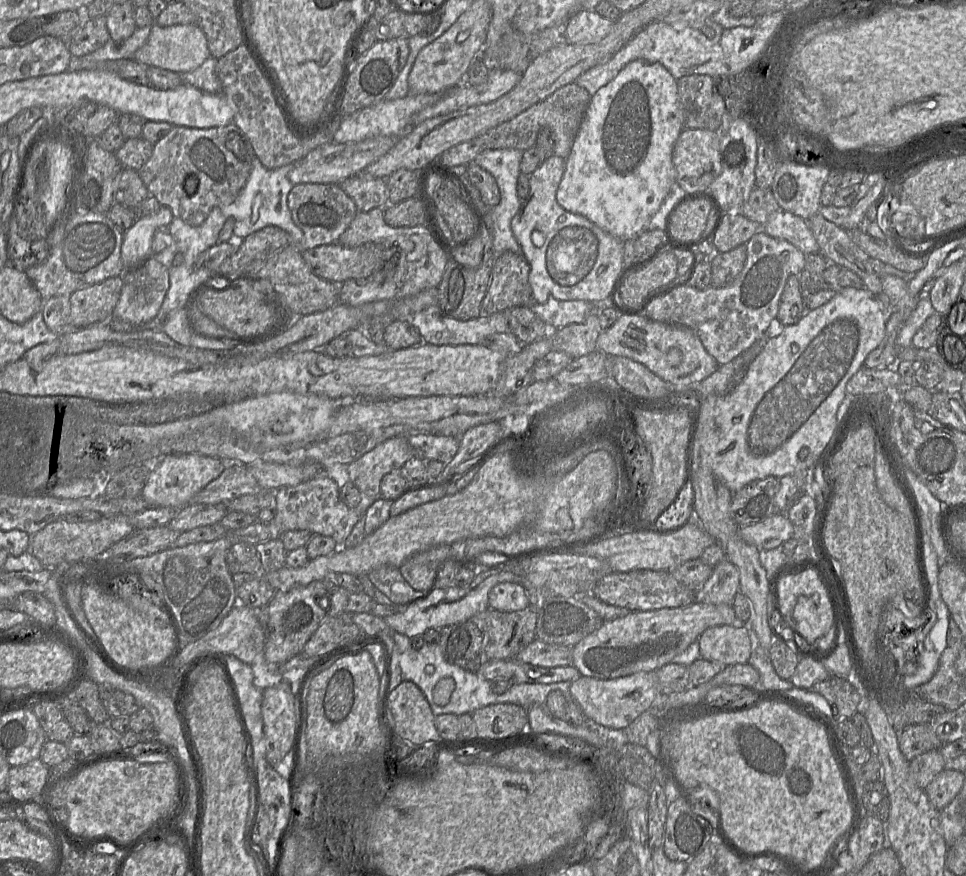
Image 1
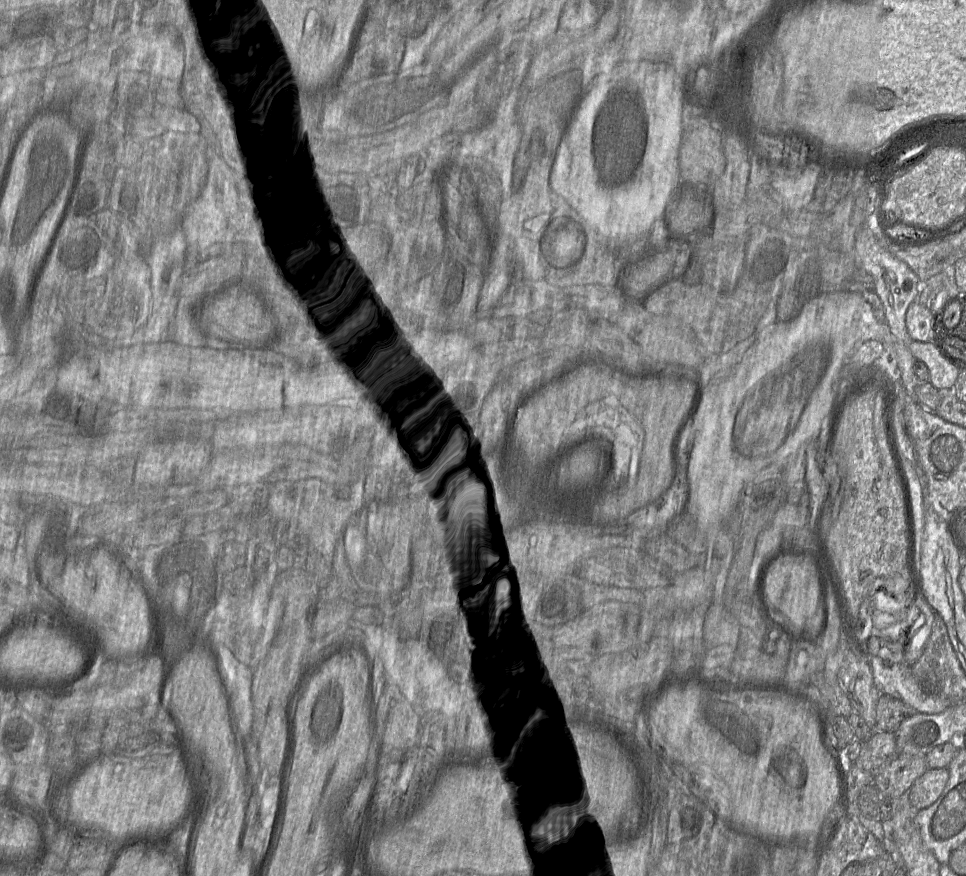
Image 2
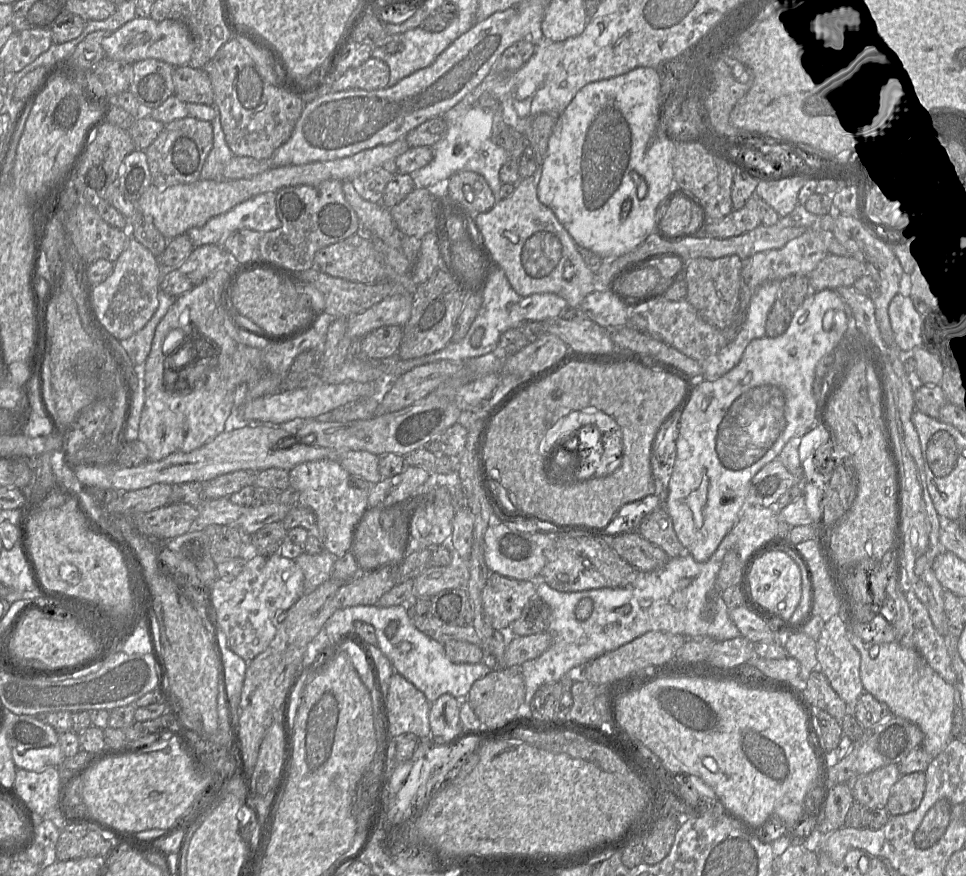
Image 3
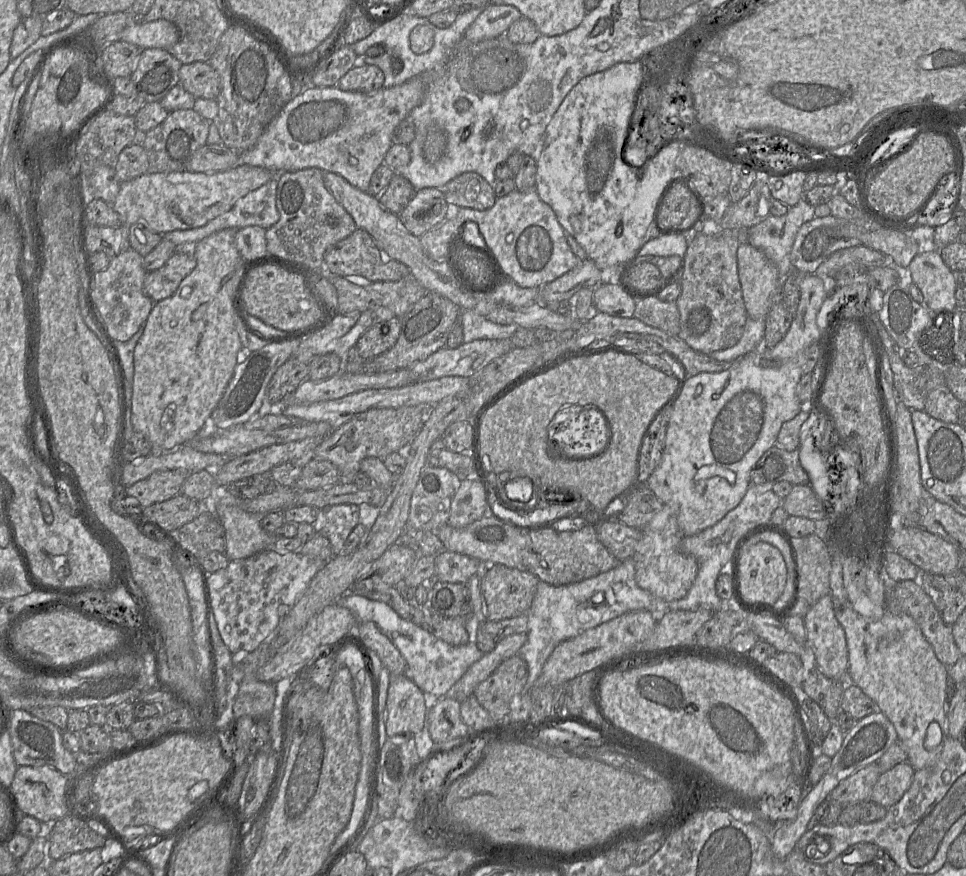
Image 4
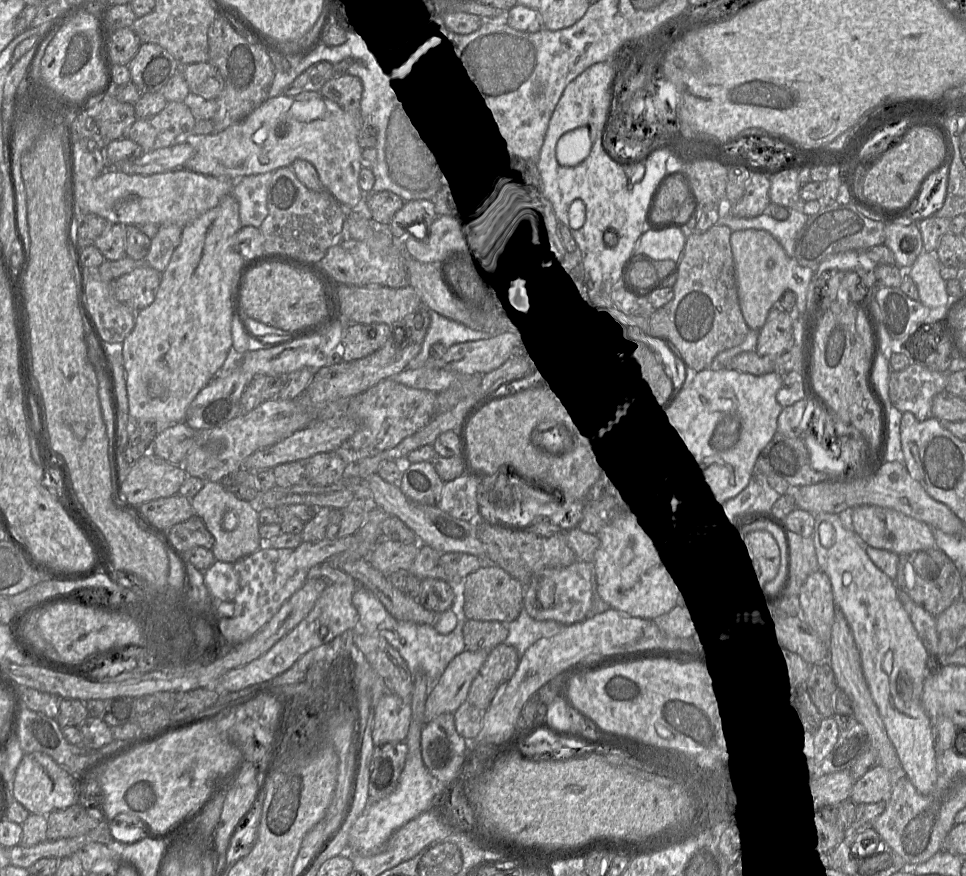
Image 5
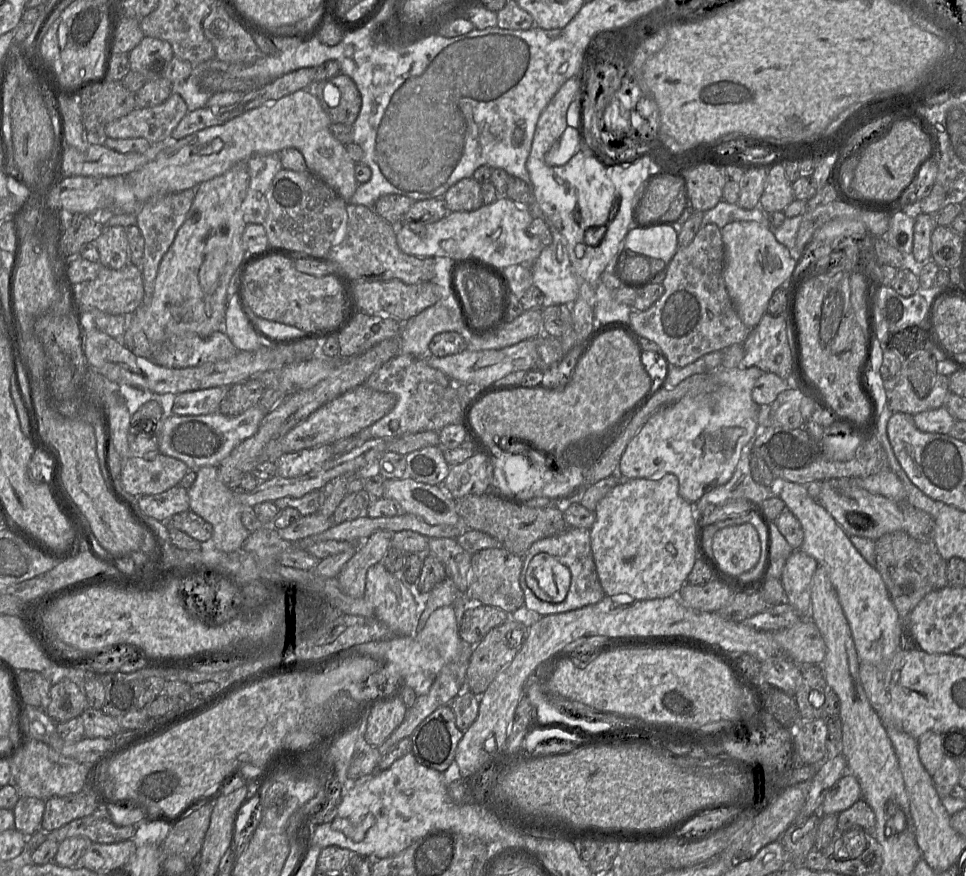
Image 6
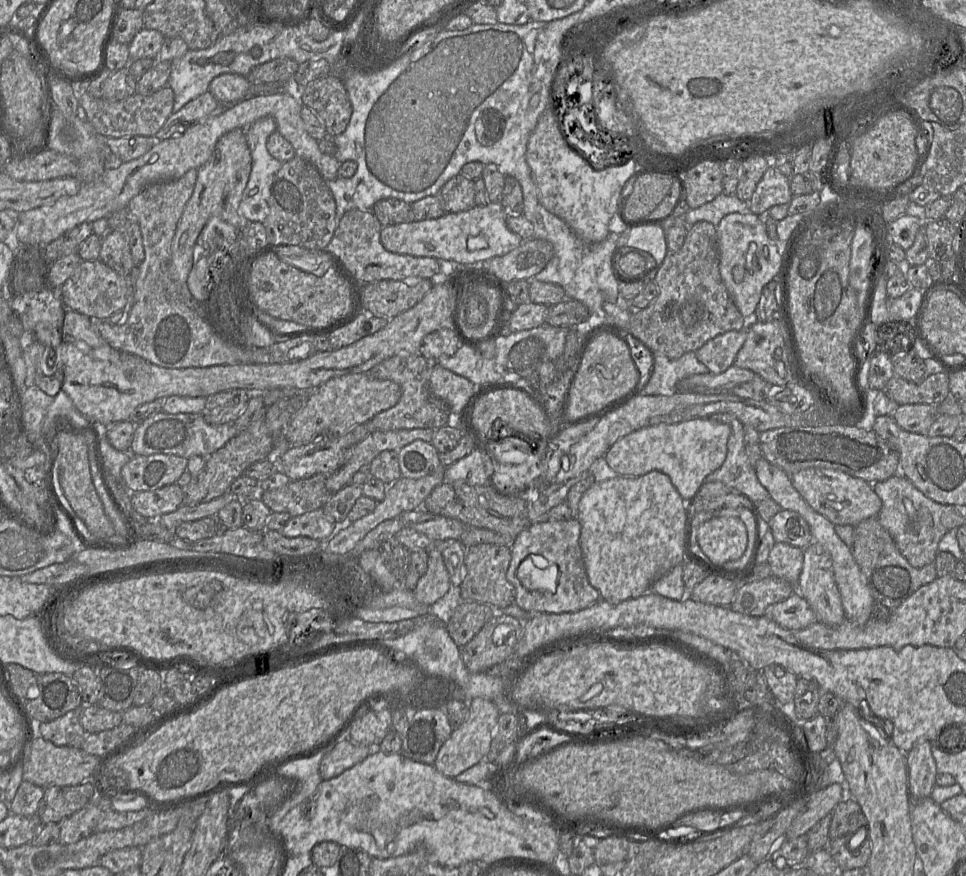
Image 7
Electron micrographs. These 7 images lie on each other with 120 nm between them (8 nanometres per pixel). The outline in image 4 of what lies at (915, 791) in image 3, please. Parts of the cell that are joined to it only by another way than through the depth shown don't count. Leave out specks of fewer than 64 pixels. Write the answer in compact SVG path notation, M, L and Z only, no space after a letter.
M908 762L883 772L872 789L869 801L885 808L895 805L910 788L915 769Z

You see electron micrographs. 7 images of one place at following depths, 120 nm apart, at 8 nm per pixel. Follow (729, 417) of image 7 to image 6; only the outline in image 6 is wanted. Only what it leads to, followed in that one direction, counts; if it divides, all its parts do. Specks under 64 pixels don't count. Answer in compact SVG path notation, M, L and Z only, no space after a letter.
M751 441L744 446L740 459L731 479L724 485L708 490L696 504L693 504L696 513L696 523L699 532L699 552L702 560L704 524L703 511L714 509L716 506L728 500L746 500L752 505L760 507L760 504L771 498L772 490L768 486L757 483L751 476L749 459L751 456Z

